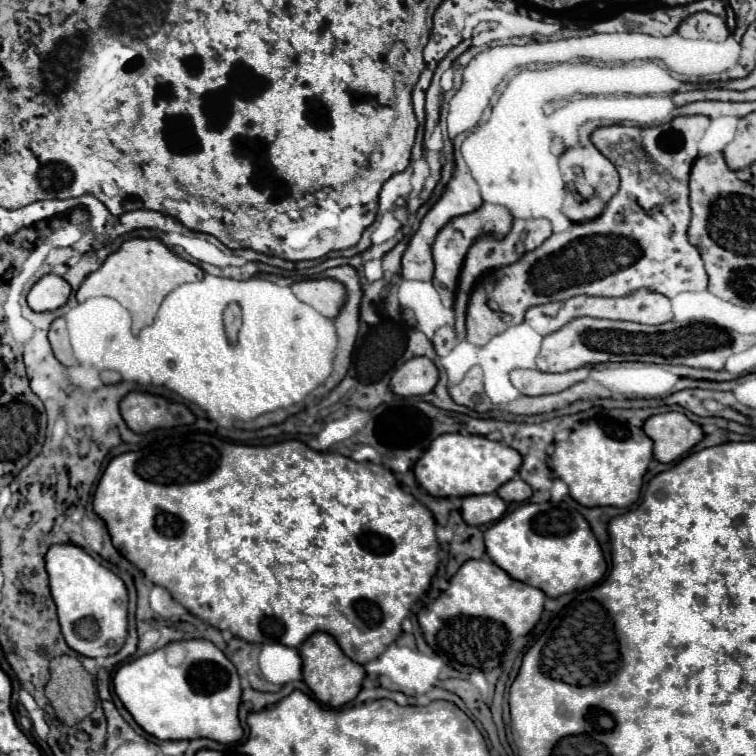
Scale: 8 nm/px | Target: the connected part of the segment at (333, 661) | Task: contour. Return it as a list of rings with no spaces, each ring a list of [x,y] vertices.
[[[314,633],[300,645],[298,651],[302,657],[302,679],[322,705],[338,709],[338,707],[350,703],[358,695],[358,691],[362,687],[362,679],[364,679],[364,669],[362,669],[362,665],[350,661],[340,651],[340,647],[338,647],[336,639],[332,639],[332,635]]]

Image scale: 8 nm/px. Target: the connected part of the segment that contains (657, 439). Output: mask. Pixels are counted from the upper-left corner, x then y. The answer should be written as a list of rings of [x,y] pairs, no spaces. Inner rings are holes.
[[[678,411],[646,419],[644,433],[654,441],[654,457],[660,463],[672,463],[684,457],[704,439],[700,425],[692,423],[684,413]]]

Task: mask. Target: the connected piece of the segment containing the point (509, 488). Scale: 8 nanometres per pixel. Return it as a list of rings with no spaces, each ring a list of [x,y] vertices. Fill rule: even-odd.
[[[520,477],[510,479],[508,483],[504,483],[498,489],[498,495],[506,501],[506,503],[524,503],[532,497],[532,489],[528,483],[524,483]]]

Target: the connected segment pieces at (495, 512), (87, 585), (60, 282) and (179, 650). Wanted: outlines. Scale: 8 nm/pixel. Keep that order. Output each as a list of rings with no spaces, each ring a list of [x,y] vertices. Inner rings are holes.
[[[472,495],[462,499],[462,517],[468,525],[488,525],[504,517],[506,503],[496,495]]]
[[[52,545],[46,553],[46,571],[68,647],[84,657],[108,657],[120,651],[128,637],[128,593],[122,579],[76,545]]]
[[[44,275],[28,293],[28,305],[34,311],[56,311],[68,303],[72,287],[58,275]]]
[[[206,639],[174,641],[122,665],[114,675],[114,691],[134,721],[156,739],[190,741],[204,737],[230,745],[244,735],[238,719],[240,677],[228,657]]]

